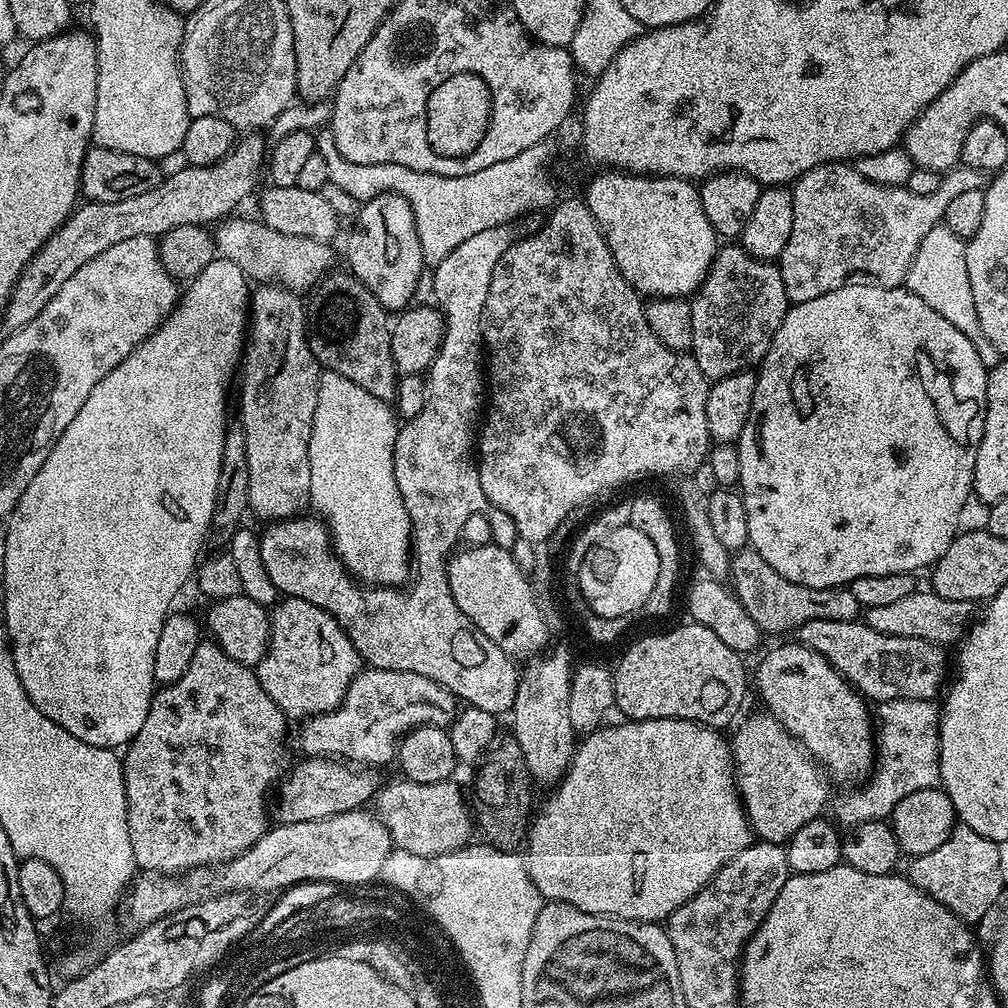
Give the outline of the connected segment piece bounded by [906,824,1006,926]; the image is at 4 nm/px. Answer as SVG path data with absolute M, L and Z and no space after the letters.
M965 824L956 826L942 846L938 846L930 853L915 857L910 864L912 865L906 869L906 875L912 884L918 886L926 894L930 894L930 898L942 902L946 910L953 912L959 920L969 926L979 925L982 914L986 914L986 910L990 910L990 906L996 904L996 899L1006 888L1000 865L1000 845L995 844L990 838L982 838L982 834L970 830L970 826Z

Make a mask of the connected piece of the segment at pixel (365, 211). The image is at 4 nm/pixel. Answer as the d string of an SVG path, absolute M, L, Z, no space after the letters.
M386 192L364 202L354 217L354 223L356 225L348 236L347 267L353 276L369 288L370 293L385 310L392 314L399 313L413 303L412 295L420 284L420 275L426 271L422 246L419 245L418 234L415 232L415 215L411 212L406 198Z

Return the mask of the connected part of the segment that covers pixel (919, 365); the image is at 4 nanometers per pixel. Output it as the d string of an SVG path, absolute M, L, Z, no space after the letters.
M847 284L838 290L830 290L830 294L822 294L822 298L810 298L810 302L792 304L788 309L788 313L782 318L782 322L765 352L764 359L758 364L756 385L754 386L754 402L750 406L746 426L742 430L738 441L740 449L738 491L743 496L744 505L746 506L748 544L750 547L758 554L762 554L762 558L766 558L766 562L770 562L770 566L774 566L774 570L778 570L778 574L782 574L782 578L811 588L848 586L851 585L854 578L862 578L870 574L898 574L899 572L916 574L919 573L919 568L925 567L924 569L927 569L935 564L938 558L942 558L942 554L946 554L946 550L950 550L950 542L954 542L954 538L958 535L958 529L961 527L961 525L959 526L960 515L964 512L964 503L967 502L968 496L973 495L972 479L976 469L976 455L978 454L978 446L982 442L982 430L986 418L988 374L989 369L985 368L982 358L978 358L978 350L974 350L970 338L966 338L966 334L962 334L962 330L950 326L950 322L946 322L946 318L942 318L942 314L938 314L938 310L930 310L930 306L926 306L926 302L922 302L922 298L911 295L907 287L883 288L877 284Z

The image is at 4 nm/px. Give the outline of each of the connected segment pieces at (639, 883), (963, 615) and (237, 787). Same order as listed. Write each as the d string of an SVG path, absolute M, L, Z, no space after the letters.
M662 718L661 720L633 720L631 722L620 722L624 724L616 724L613 728L608 726L601 726L587 733L579 741L576 753L572 755L572 765L568 767L568 772L564 779L559 784L555 785L552 797L545 802L544 805L539 805L538 811L535 813L534 819L531 821L528 834L526 837L526 859L528 861L528 873L534 882L534 886L539 890L541 897L548 902L559 902L561 904L568 904L572 908L577 908L583 912L589 912L595 916L611 916L618 920L634 920L637 922L664 922L669 916L674 914L674 910L678 910L678 906L682 906L690 898L694 898L694 894L698 894L698 890L702 890L708 885L711 880L718 874L718 870L722 870L722 866L726 866L737 856L742 850L746 850L749 844L753 843L754 834L748 825L748 816L744 813L744 805L740 803L740 793L736 790L736 773L732 763L732 749L729 741L724 740L719 731L715 728L708 728L704 724L695 724L689 720L671 720L670 718Z
M917 590L906 594L906 598L886 606L874 606L863 613L863 623L868 624L878 634L894 634L898 638L922 638L931 644L949 646L959 641L969 627L973 605L969 602L954 602L942 598L931 590Z
M202 642L198 646L198 650L194 650L194 658L190 658L190 666L186 666L186 674L182 674L182 678L178 678L178 682L173 684L165 684L153 695L148 713L146 714L146 722L142 722L142 730L138 730L138 734L132 740L128 741L122 752L122 763L124 765L124 789L126 790L126 806L128 807L128 829L130 830L130 846L134 846L134 859L136 860L137 869L143 870L148 874L159 874L169 878L179 877L181 874L187 874L197 870L203 870L209 866L225 864L228 860L234 859L238 854L242 854L246 850L250 850L250 846L254 846L254 842L258 842L258 838L262 838L270 827L270 804L268 808L267 792L277 787L278 781L281 779L284 768L284 739L288 736L289 721L284 715L284 711L274 702L274 698L270 698L270 694L266 694L266 690L262 690L262 682L258 682L255 671L247 664L239 664L234 662L226 655L215 642Z

